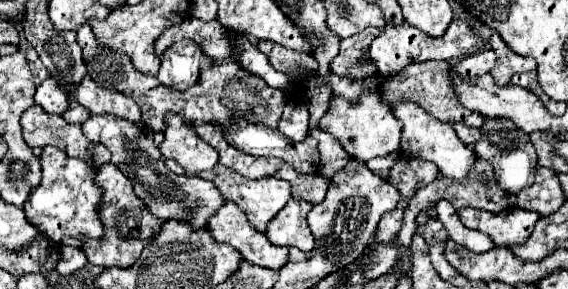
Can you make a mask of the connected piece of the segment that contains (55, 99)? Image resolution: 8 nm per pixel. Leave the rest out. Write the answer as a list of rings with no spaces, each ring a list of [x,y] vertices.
[[[48,78],[36,88],[36,104],[40,104],[48,114],[62,116],[64,110],[68,110],[68,96],[60,90],[54,78]]]

